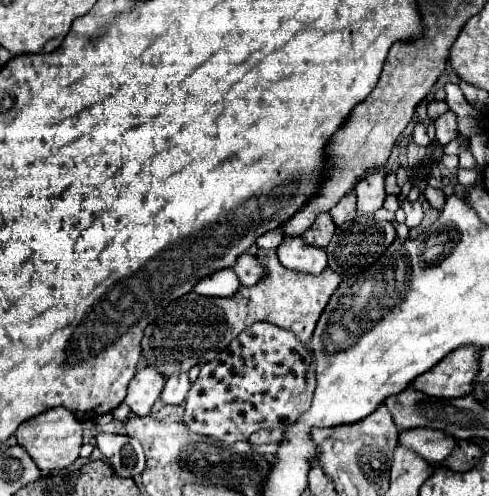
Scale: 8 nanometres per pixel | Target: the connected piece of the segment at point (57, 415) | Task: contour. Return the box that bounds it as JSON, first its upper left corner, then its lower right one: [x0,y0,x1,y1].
[15,407,83,471]

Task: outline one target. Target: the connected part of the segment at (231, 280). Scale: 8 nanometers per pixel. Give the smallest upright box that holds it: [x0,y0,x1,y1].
[193,269,241,297]

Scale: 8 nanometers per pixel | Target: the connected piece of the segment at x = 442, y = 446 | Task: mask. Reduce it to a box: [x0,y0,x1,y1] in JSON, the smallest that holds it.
[399,427,457,463]

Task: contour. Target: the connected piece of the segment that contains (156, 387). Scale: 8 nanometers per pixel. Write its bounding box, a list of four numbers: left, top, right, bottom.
[125,367,165,417]

